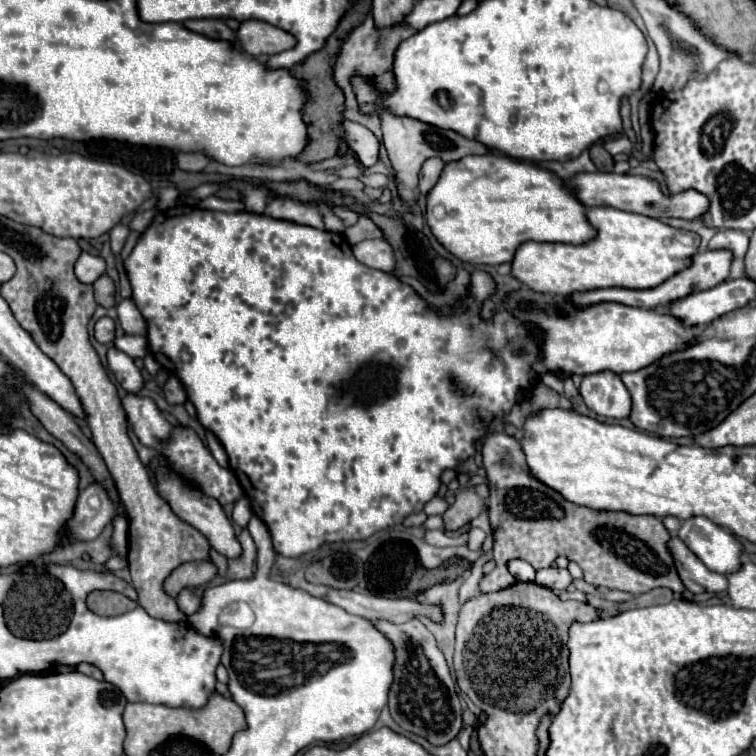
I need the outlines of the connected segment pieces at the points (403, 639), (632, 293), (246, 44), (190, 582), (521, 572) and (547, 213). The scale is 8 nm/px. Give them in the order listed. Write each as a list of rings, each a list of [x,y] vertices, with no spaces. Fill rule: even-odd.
[[[418,618],[404,624],[392,624],[386,620],[374,620],[372,624],[392,642],[396,654],[392,668],[394,682],[388,692],[388,708],[394,722],[402,730],[422,736],[434,746],[444,746],[454,740],[462,728],[462,706],[446,658],[436,646],[432,632]]]
[[[706,250],[706,252],[696,252],[692,256],[692,264],[680,272],[676,272],[674,276],[670,276],[666,282],[662,282],[656,288],[648,288],[648,290],[630,290],[630,288],[604,288],[604,290],[592,290],[592,292],[584,292],[584,294],[572,294],[576,296],[576,300],[580,300],[580,304],[596,304],[596,300],[612,300],[618,304],[636,304],[638,308],[664,308],[668,306],[672,300],[686,296],[688,292],[696,292],[696,290],[708,290],[720,282],[724,282],[730,276],[730,266],[732,266],[732,252],[730,250]]]
[[[246,20],[240,24],[240,28],[236,30],[236,38],[240,48],[248,54],[248,56],[270,56],[270,54],[278,54],[282,50],[292,48],[292,44],[296,44],[294,36],[290,36],[288,32],[268,24],[268,22],[260,22],[260,20]]]
[[[212,560],[186,562],[168,576],[168,580],[164,582],[164,590],[176,598],[184,588],[204,588],[210,580],[216,578],[216,574],[218,568]]]
[[[510,560],[508,562],[508,570],[510,574],[518,580],[518,582],[534,582],[534,576],[536,576],[536,570],[524,562],[524,560]]]
[[[464,156],[464,160],[456,160],[444,166],[436,186],[432,188],[432,218],[430,208],[426,208],[426,222],[436,236],[436,240],[456,258],[470,264],[504,264],[510,262],[518,244],[534,240],[534,242],[568,242],[582,244],[590,240],[596,232],[588,220],[584,220],[584,206],[576,204],[564,188],[560,188],[562,180],[558,180],[552,172],[538,168],[536,164],[514,162],[506,156]]]

